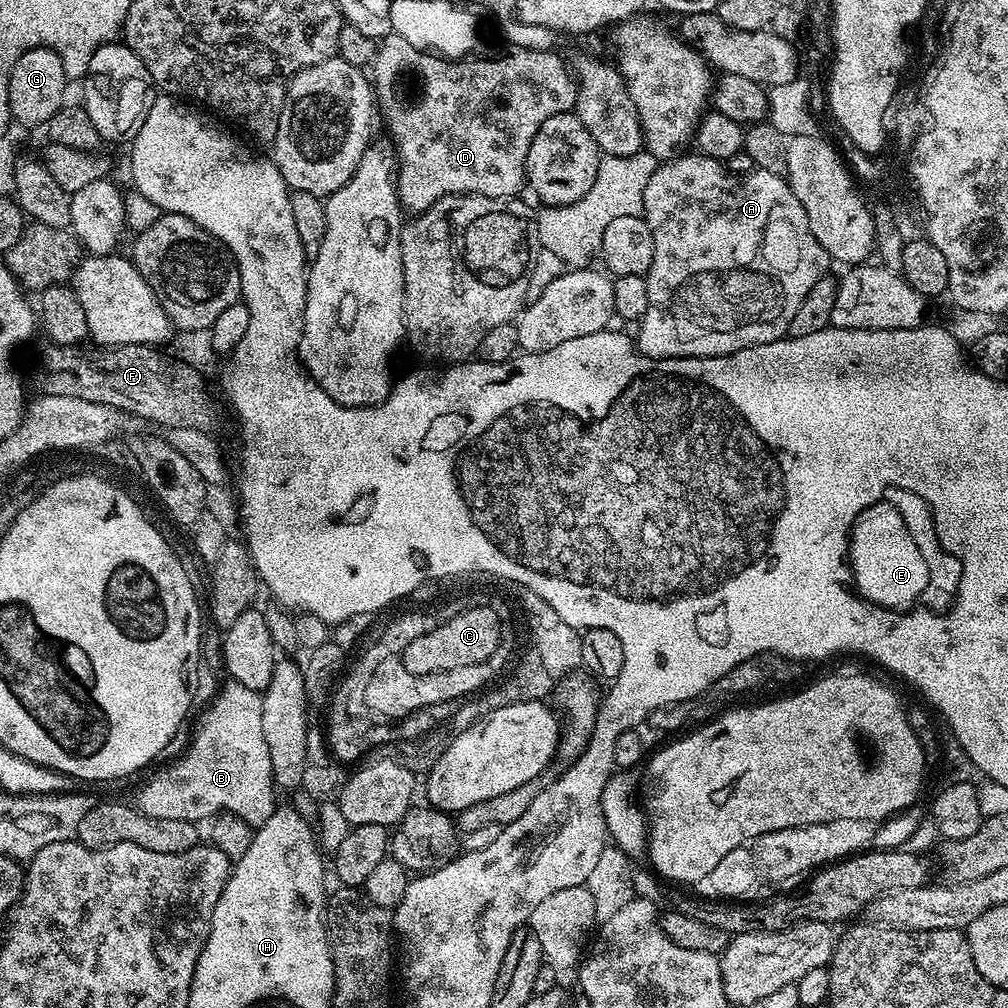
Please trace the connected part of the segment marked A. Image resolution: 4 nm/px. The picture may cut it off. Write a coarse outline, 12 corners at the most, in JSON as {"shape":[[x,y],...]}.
{"shape":[[784,176],[646,182],[638,350],[788,336],[828,252]]}

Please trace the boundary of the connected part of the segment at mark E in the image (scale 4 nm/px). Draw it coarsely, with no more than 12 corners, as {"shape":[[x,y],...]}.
{"shape":[[896,507],[853,523],[848,561],[864,599],[900,612],[931,585]]}

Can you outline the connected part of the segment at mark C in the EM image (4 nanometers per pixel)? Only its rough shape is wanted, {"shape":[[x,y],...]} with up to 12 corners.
{"shape":[[454,614],[406,646],[420,674],[471,666],[494,654],[496,617]]}

